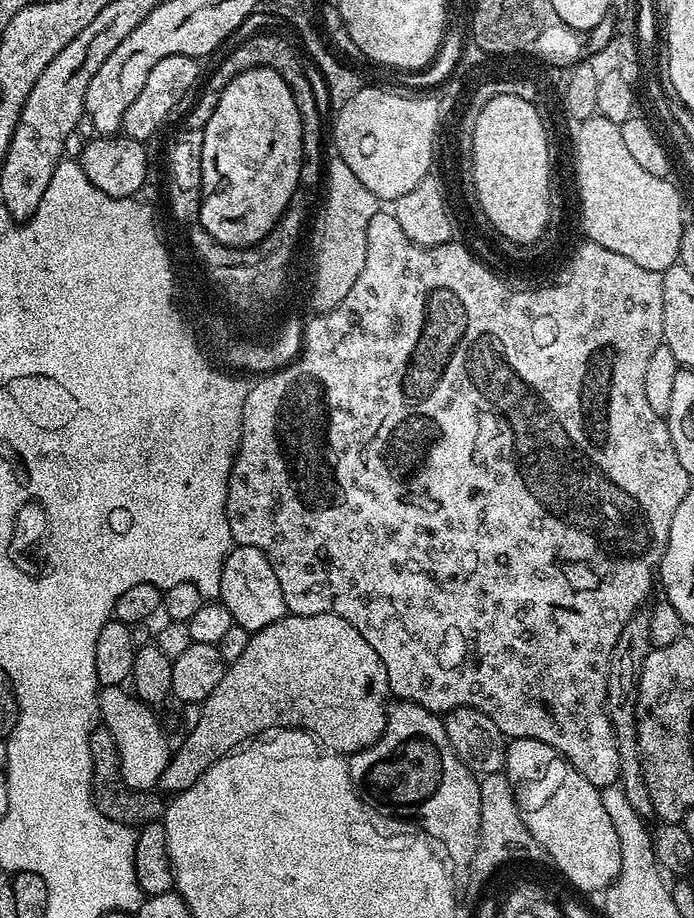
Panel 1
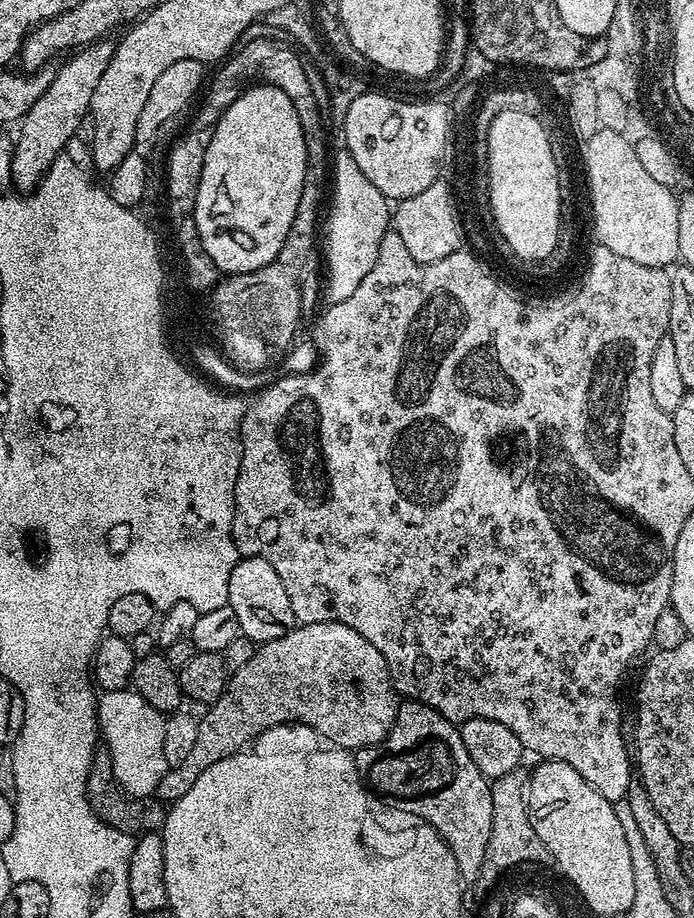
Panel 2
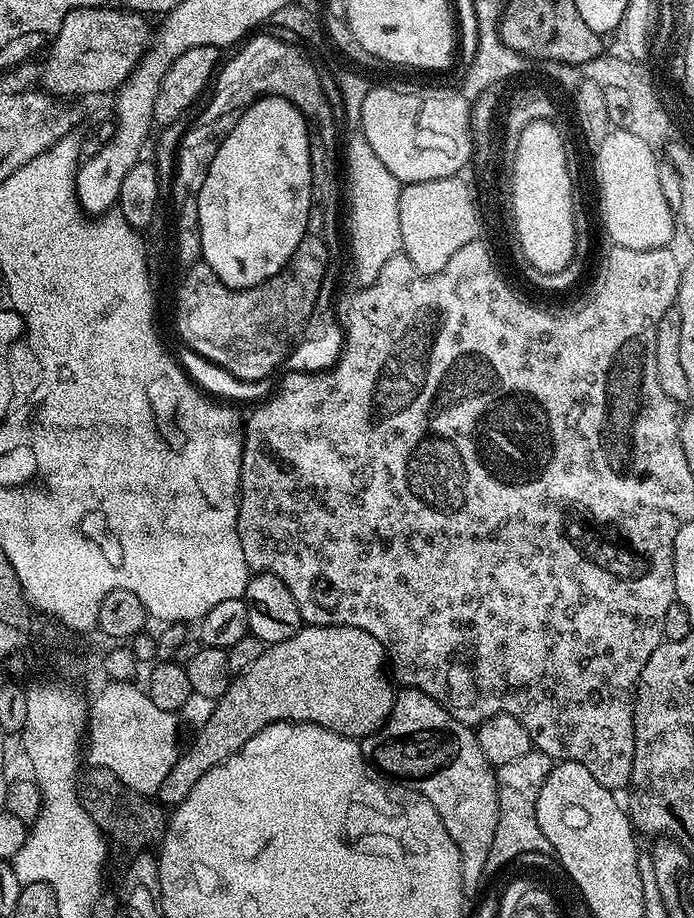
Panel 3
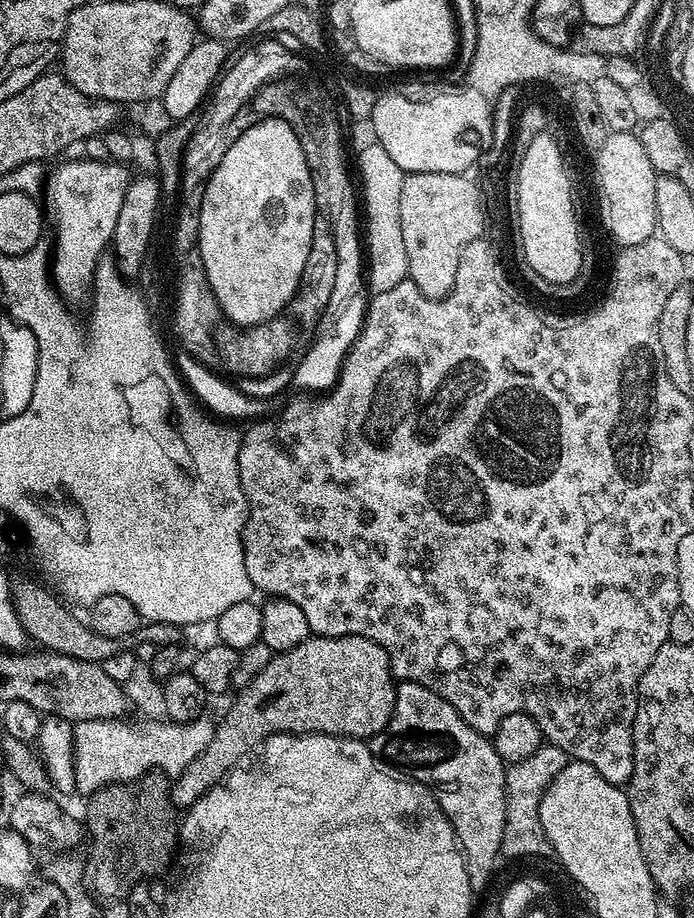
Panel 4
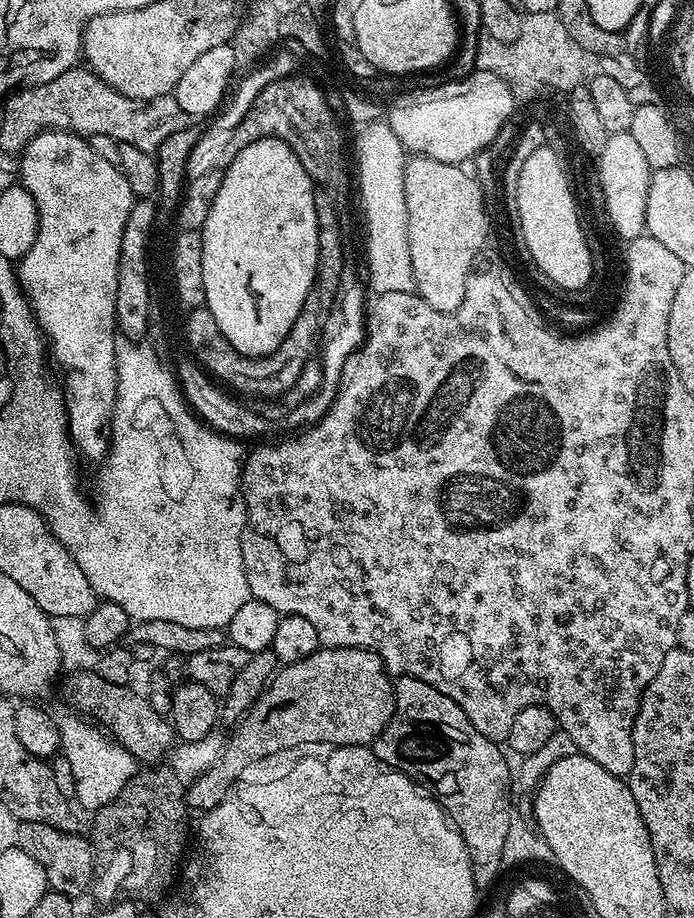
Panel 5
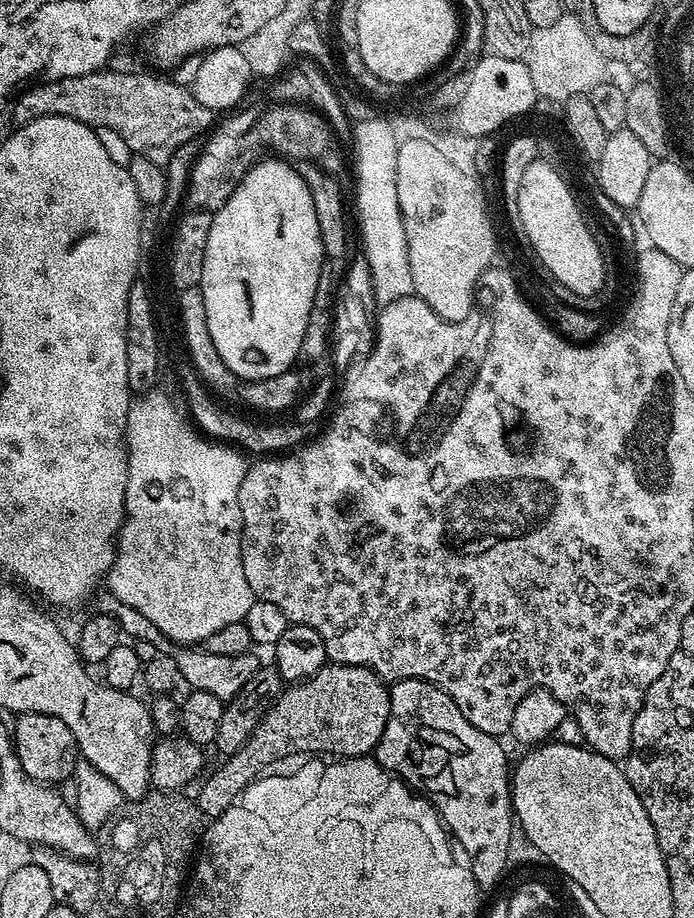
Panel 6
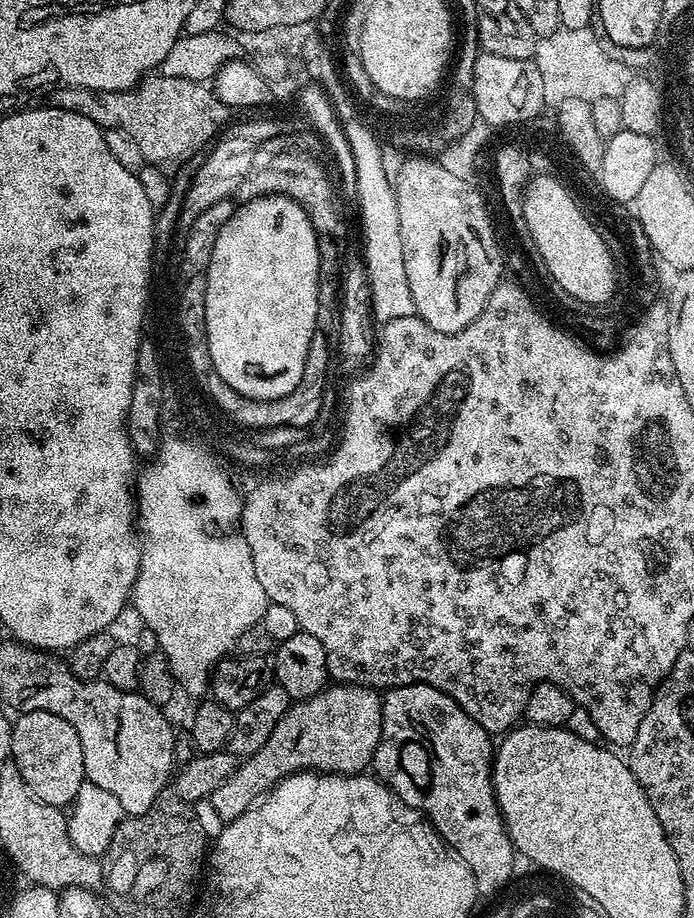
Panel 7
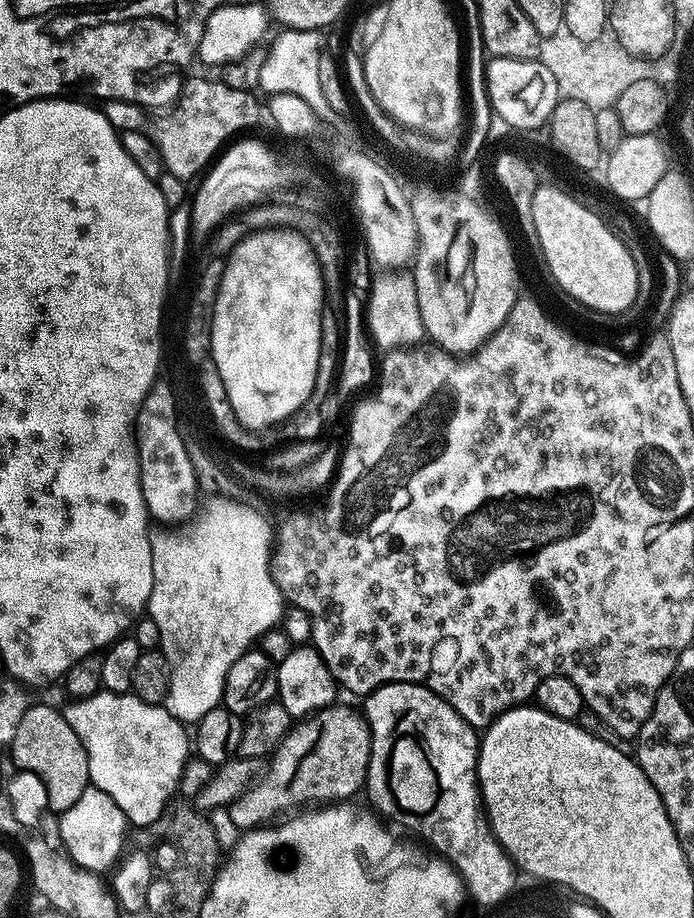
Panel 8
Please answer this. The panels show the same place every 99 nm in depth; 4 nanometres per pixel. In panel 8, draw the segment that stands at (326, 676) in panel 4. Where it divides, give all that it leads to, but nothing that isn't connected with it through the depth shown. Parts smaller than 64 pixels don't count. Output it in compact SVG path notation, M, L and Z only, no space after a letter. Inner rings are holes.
M343 702L331 704L320 712L297 719L292 729L282 738L276 751L272 753L266 764L266 771L252 787L238 797L226 809L228 820L239 830L251 830L275 821L279 812L287 808L299 809L301 806L312 806L317 802L348 802L353 799L356 791L365 787L370 766L370 750L372 735L363 711L347 708Z

